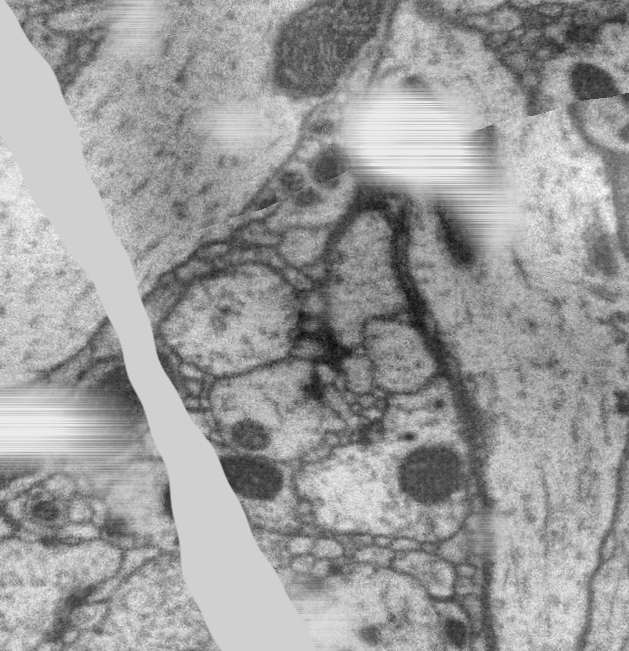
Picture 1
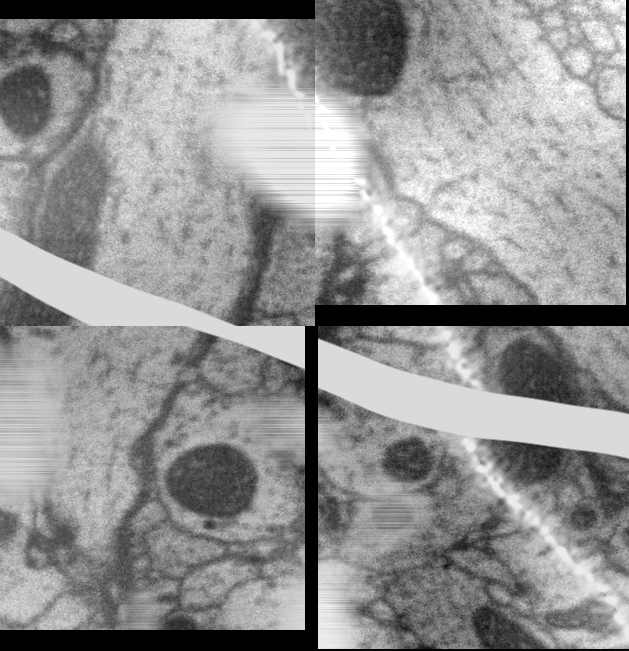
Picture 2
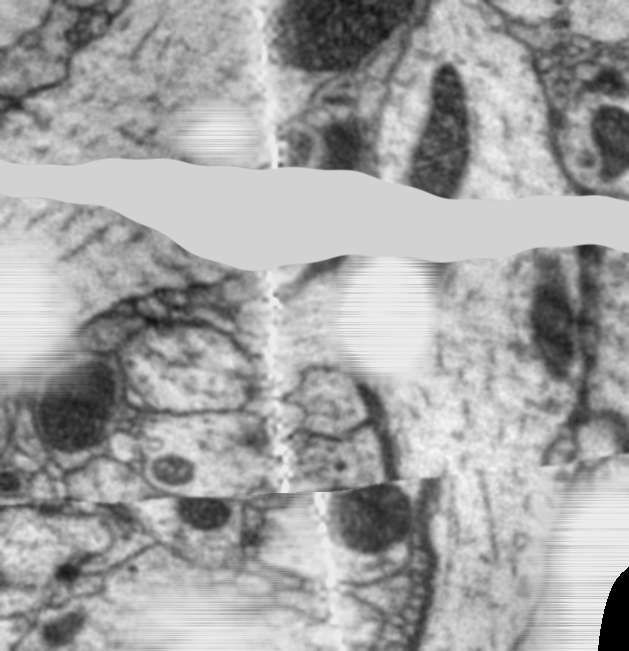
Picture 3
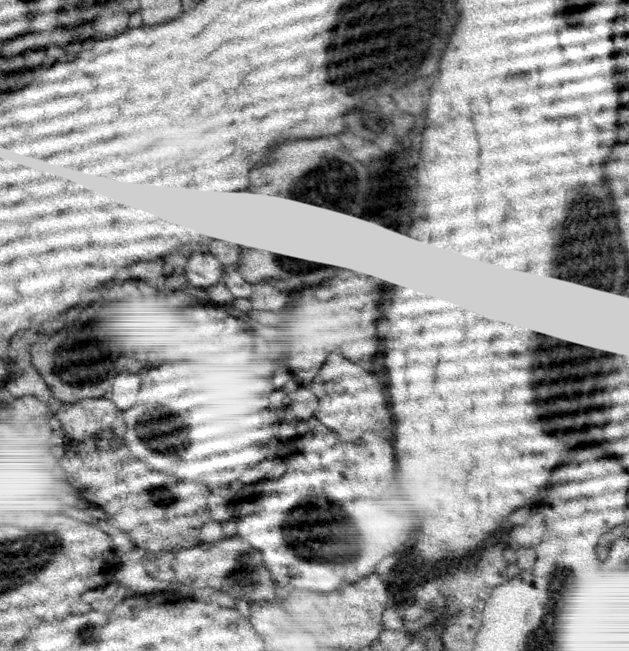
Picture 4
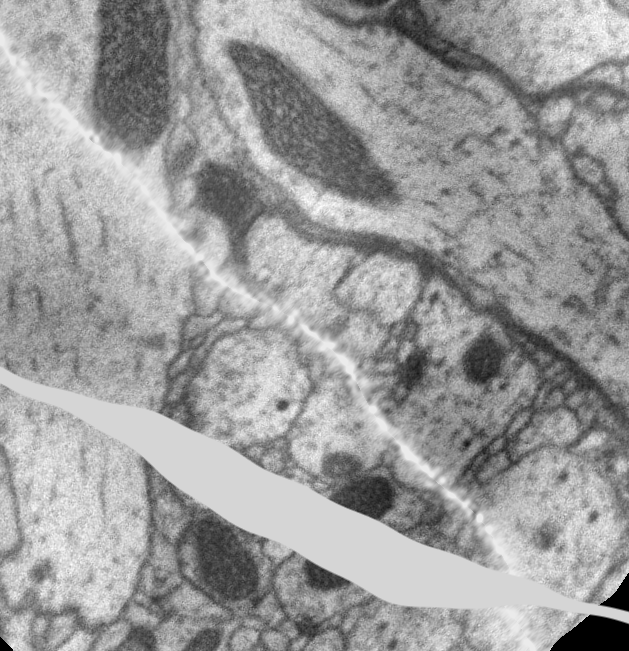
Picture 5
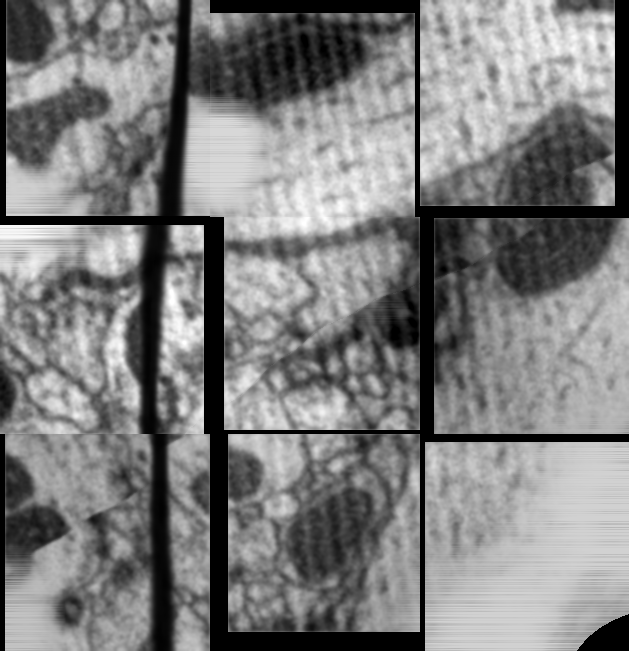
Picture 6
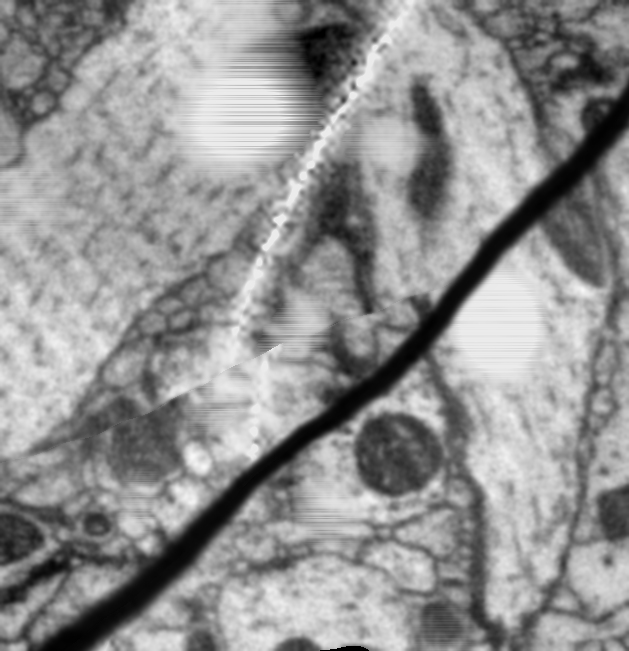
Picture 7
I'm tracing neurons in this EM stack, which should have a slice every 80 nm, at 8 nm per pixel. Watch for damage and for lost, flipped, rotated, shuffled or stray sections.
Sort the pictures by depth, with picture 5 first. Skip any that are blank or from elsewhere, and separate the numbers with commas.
5, 1, 3, 7, 2, 6, 4

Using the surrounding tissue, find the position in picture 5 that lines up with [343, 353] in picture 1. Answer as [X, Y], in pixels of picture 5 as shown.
[337, 332]

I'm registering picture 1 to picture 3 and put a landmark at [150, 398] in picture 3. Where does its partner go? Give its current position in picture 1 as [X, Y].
[208, 367]

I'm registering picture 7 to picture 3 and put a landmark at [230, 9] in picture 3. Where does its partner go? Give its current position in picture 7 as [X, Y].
[174, 76]

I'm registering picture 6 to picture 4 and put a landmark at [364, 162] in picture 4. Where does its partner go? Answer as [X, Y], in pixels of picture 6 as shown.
[468, 252]

